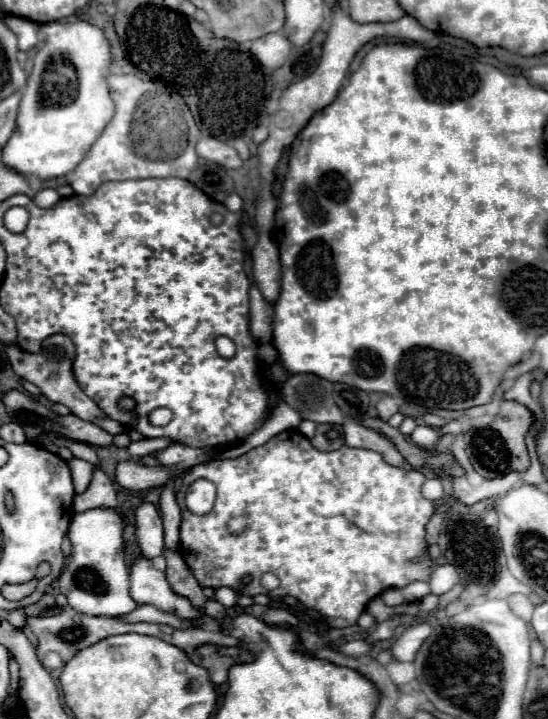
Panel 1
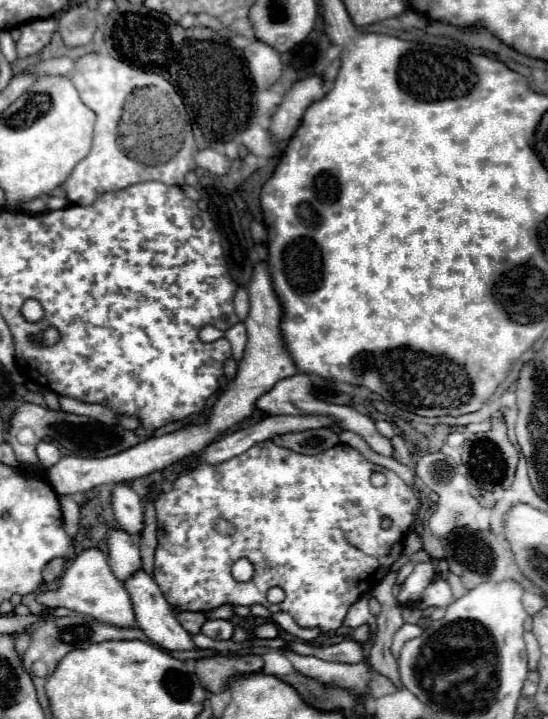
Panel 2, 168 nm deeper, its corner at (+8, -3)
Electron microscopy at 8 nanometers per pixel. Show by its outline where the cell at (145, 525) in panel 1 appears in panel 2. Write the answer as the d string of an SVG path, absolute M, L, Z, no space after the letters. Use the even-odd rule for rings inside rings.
M115 485L111 491L111 507L119 527L131 535L139 535L143 529L143 501L129 485Z

